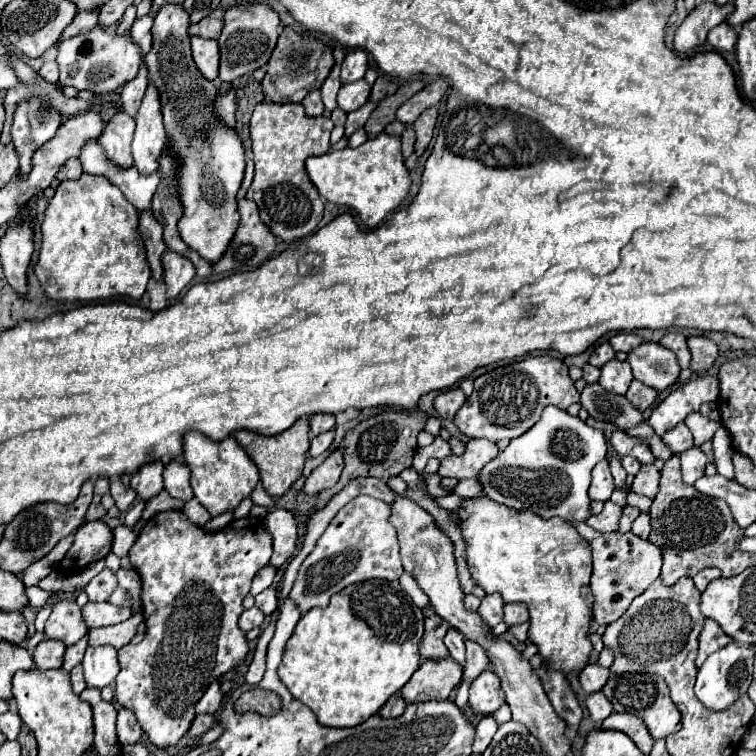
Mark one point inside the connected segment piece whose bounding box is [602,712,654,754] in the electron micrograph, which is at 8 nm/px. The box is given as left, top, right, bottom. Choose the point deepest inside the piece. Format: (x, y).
(628, 723)

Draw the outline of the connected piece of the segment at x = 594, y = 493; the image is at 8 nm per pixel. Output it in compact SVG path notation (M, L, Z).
M608 460L598 462L598 466L594 466L592 470L592 484L588 490L590 500L600 500L606 502L610 498L610 494L614 492L614 482L612 482L612 474L608 468Z

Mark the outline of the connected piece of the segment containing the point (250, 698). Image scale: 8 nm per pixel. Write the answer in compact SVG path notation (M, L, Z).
M262 688L248 690L234 702L236 712L250 712L252 710L262 716L274 716L280 712L280 708L282 708L280 696L276 692L262 690Z

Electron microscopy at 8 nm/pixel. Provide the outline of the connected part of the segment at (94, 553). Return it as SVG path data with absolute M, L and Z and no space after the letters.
M86 522L84 526L78 528L74 534L74 542L66 556L54 566L54 570L62 576L76 574L84 570L84 566L102 560L112 548L112 530L102 522Z

